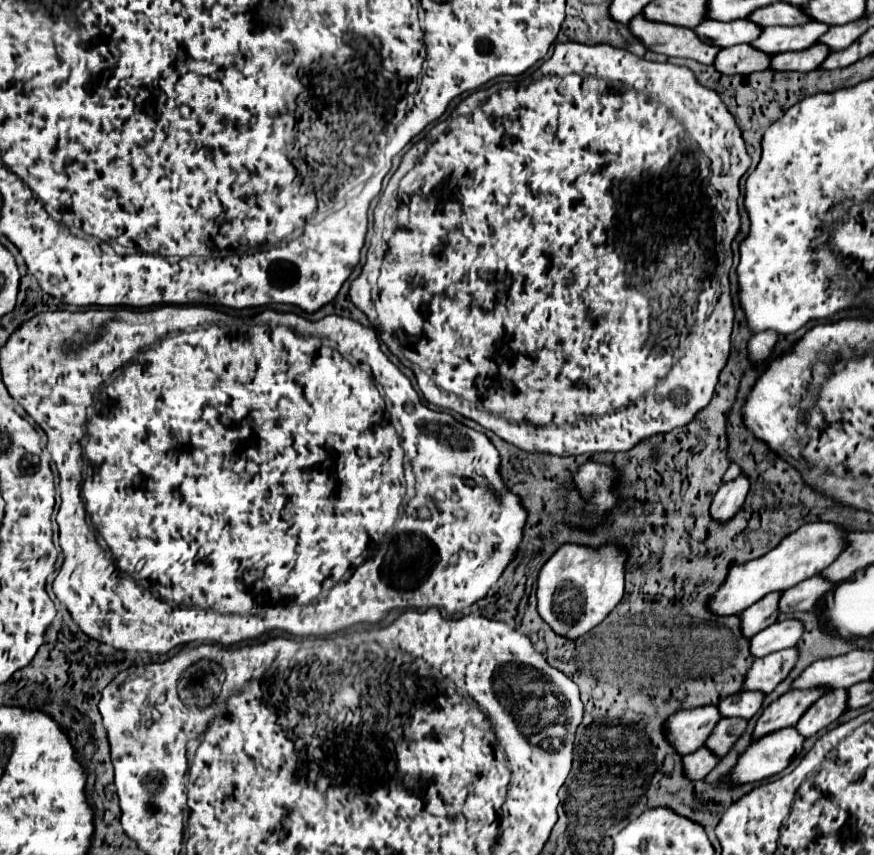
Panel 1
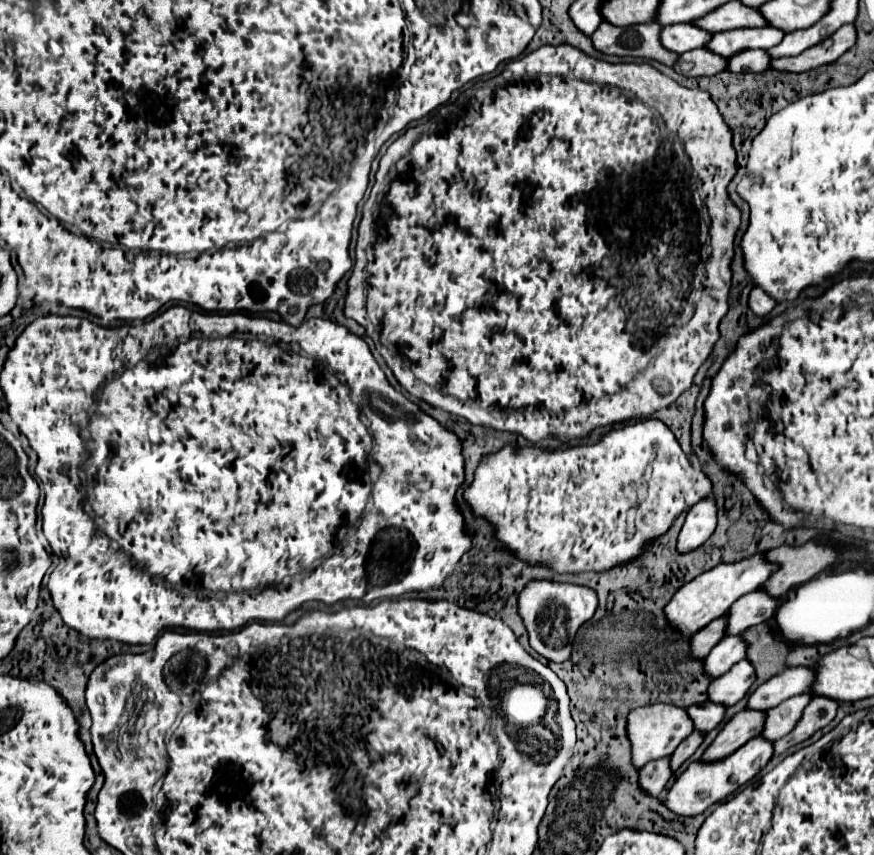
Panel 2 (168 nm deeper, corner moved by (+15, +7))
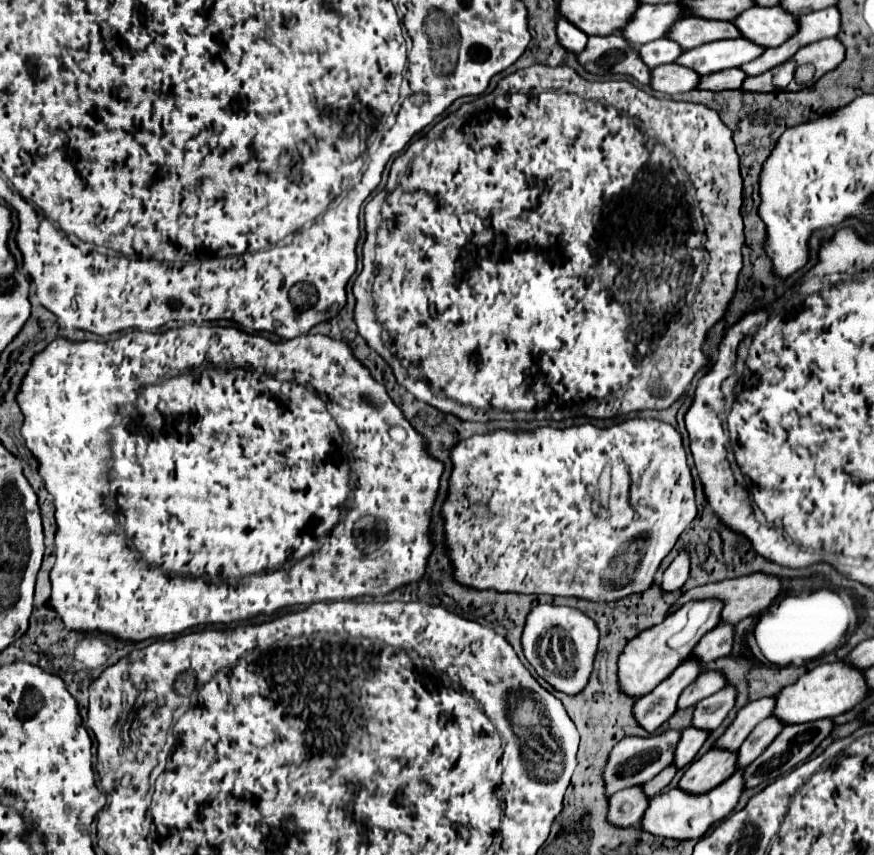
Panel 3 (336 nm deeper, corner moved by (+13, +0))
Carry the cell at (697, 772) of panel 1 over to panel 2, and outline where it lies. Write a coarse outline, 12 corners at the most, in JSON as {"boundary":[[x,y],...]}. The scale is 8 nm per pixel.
{"boundary":[[671,757],[641,767],[643,789],[661,795],[673,775]]}

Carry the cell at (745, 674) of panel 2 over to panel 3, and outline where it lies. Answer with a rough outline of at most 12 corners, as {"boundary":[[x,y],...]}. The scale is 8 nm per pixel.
{"boundary":[[725,686],[695,706],[691,726],[715,730],[735,704]]}

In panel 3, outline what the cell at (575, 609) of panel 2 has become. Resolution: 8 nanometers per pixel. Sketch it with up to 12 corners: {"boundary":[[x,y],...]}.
{"boundary":[[541,604],[523,630],[535,672],[583,692],[599,632],[583,612]]}

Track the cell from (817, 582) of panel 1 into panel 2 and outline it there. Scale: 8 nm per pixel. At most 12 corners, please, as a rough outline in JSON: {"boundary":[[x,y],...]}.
{"boundary":[[757,589],[729,609],[727,635],[775,617],[781,599]]}

